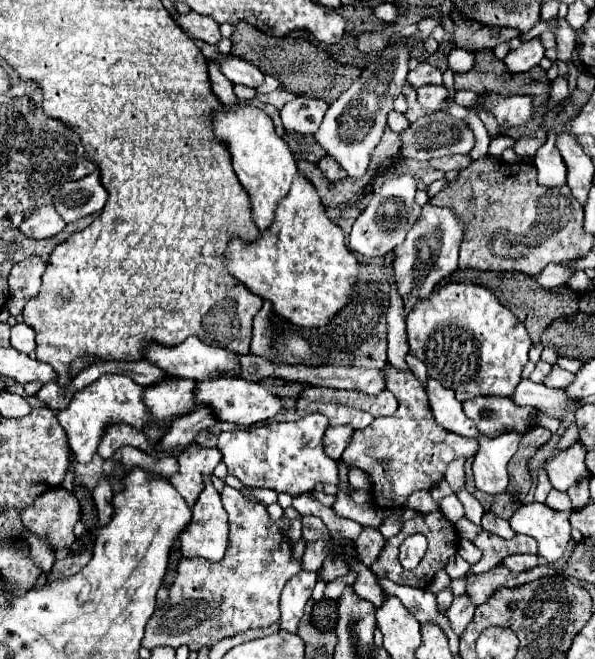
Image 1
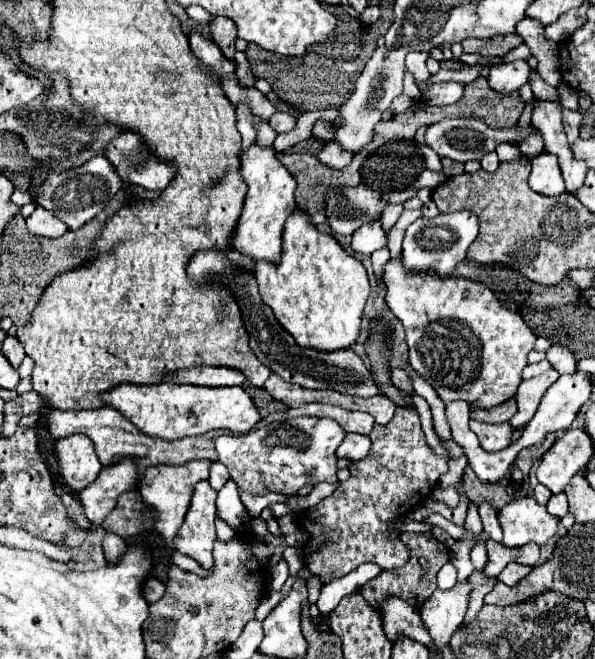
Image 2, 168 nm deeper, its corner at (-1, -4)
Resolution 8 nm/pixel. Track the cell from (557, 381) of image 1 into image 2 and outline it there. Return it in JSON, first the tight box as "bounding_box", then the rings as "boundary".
{"bounding_box":[510,368,558,426],"boundary":[[[550,368],[548,372],[524,380],[516,392],[516,402],[518,402],[518,414],[514,414],[514,418],[510,418],[510,426],[522,426],[526,424],[532,416],[534,410],[538,408],[538,402],[542,400],[542,394],[546,394],[546,390],[558,380],[558,372],[554,368]]]}

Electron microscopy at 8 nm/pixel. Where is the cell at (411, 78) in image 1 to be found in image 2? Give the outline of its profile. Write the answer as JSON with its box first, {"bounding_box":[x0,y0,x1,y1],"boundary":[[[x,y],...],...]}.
{"bounding_box":[406,52,430,80],"boundary":[[[410,52],[406,56],[406,68],[414,74],[416,80],[428,80],[430,72],[427,69],[428,52]]]}

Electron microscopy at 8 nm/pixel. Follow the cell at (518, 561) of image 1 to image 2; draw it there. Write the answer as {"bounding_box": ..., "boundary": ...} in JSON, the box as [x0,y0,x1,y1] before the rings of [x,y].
{"bounding_box":[498,562,532,586],"boundary":[[[512,562],[512,564],[508,564],[500,574],[498,574],[498,580],[500,582],[504,582],[506,586],[516,586],[528,572],[530,572],[532,568],[530,566],[524,566],[524,564],[516,564],[516,562]]]}

